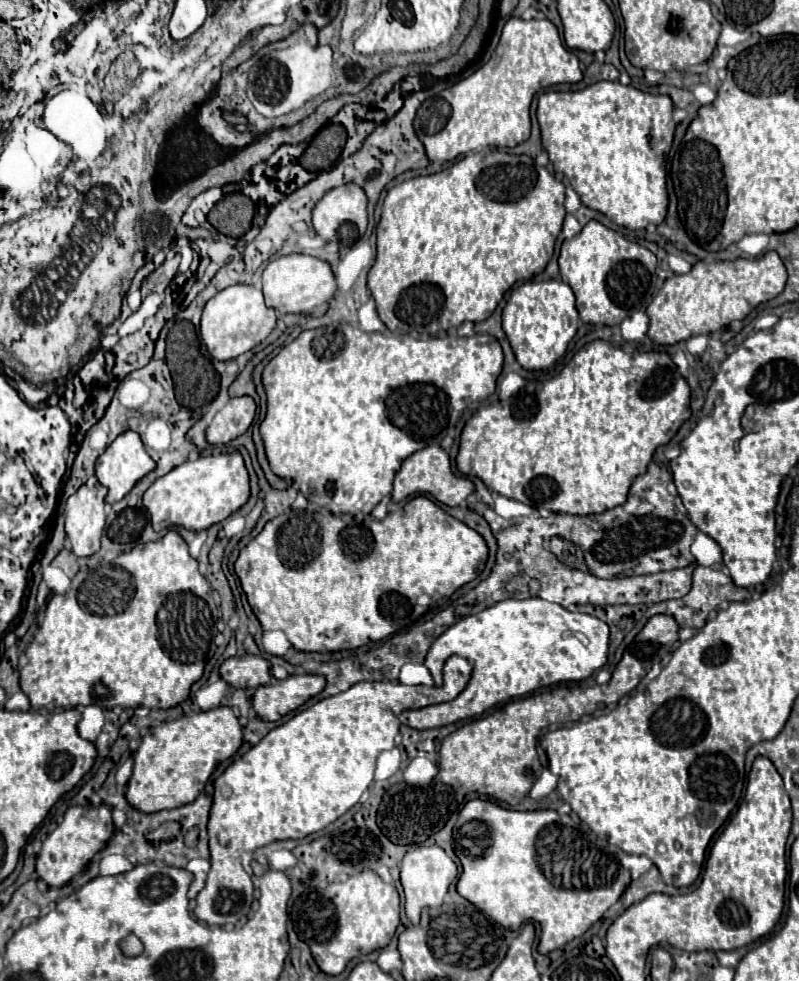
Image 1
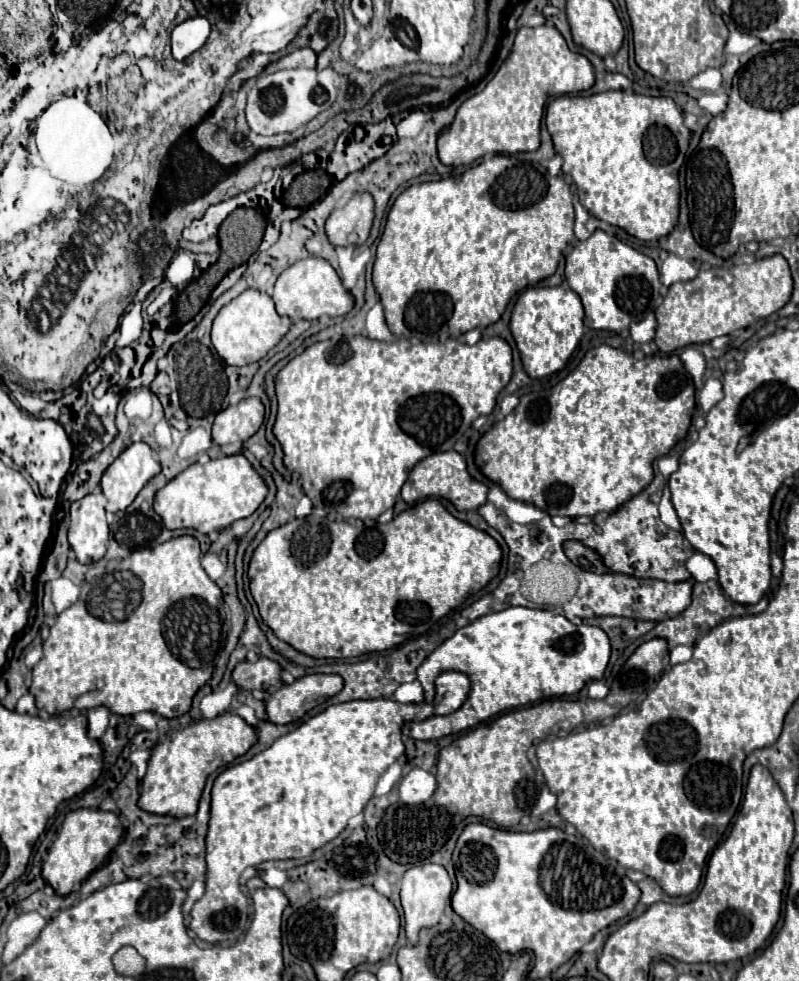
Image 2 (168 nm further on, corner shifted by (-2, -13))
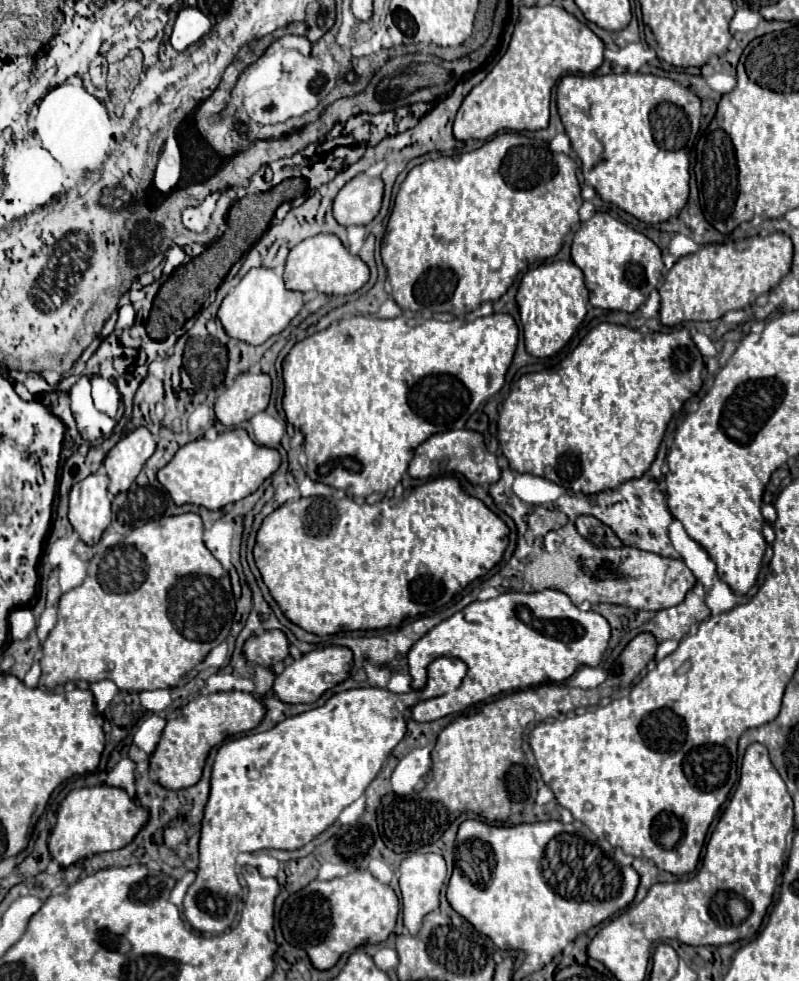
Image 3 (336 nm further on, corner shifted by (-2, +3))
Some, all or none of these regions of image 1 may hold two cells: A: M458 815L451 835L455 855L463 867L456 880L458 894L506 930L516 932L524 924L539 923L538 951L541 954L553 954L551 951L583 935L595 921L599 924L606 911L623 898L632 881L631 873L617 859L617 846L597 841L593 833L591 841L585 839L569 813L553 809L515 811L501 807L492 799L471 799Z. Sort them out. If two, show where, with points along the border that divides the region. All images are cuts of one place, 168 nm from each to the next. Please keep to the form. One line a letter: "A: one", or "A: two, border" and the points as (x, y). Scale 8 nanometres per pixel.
A: one

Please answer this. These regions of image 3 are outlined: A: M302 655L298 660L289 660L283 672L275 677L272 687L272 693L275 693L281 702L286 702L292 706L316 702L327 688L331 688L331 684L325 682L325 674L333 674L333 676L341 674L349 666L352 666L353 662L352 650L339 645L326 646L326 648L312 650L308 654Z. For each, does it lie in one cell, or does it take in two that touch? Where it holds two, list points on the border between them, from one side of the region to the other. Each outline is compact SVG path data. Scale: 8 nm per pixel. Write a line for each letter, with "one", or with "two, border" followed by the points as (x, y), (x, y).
A: one

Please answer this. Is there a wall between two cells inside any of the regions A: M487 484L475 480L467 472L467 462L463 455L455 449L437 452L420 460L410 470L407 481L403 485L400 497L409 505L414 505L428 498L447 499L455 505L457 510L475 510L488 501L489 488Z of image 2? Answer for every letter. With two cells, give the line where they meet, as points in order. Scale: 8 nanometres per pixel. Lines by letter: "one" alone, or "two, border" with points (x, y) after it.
A: one

